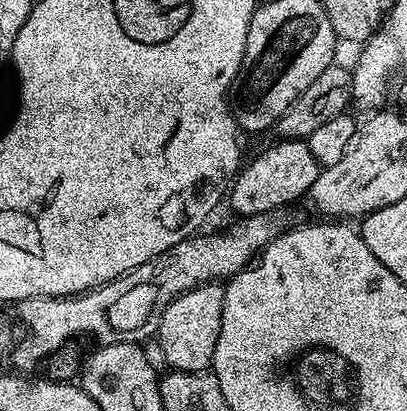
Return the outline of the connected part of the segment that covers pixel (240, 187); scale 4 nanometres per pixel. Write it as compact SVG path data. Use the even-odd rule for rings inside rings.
M281 138L276 142L280 143L270 144L261 155L254 156L249 163L247 160L231 180L226 203L237 211L237 216L266 213L278 207L285 208L295 199L303 200L319 177L321 165L304 139Z

